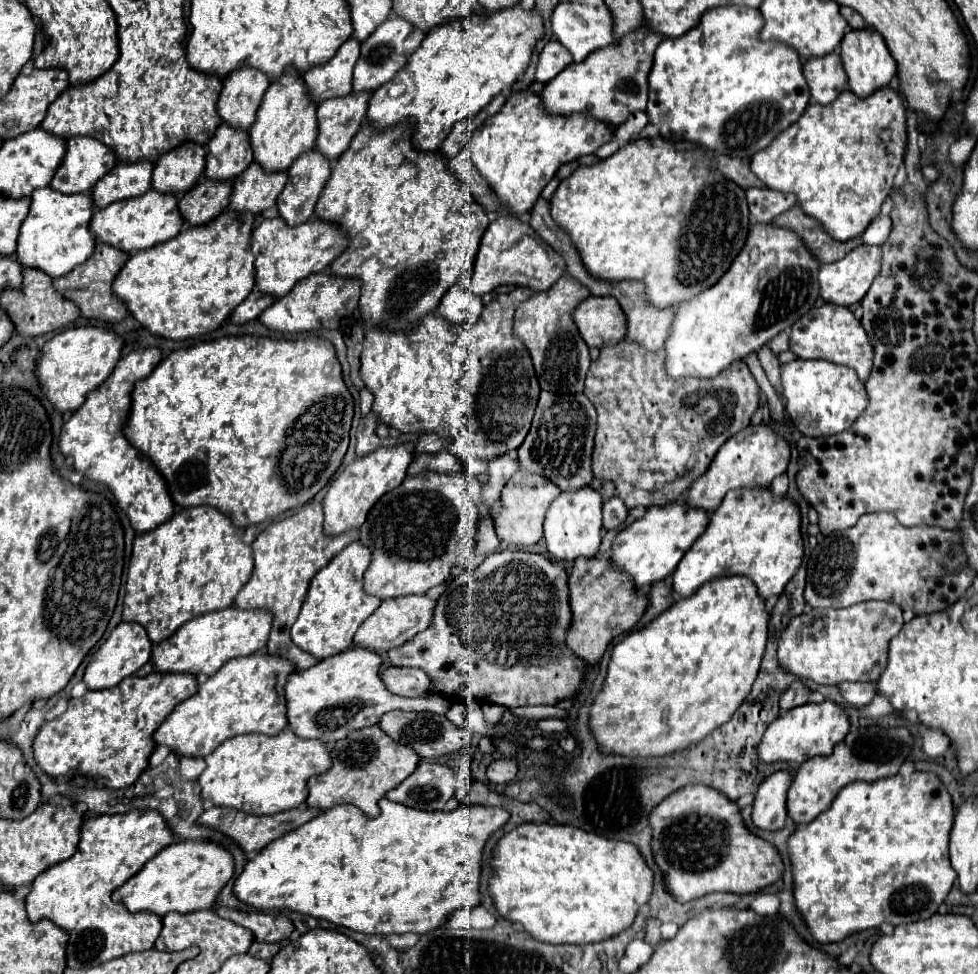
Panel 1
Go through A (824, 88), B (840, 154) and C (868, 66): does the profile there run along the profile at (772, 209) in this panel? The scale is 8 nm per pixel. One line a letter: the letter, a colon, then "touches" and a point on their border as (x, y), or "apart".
A: apart
B: touches (784, 192)
C: apart

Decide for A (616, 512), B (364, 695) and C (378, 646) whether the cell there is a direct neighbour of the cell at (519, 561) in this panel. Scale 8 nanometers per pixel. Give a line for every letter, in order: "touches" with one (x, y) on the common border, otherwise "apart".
A: apart
B: touches (441, 696)
C: touches (419, 632)

